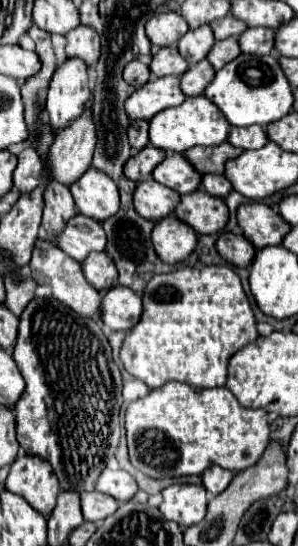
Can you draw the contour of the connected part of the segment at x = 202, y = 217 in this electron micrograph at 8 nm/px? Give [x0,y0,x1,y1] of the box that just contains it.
[175,188,229,234]

